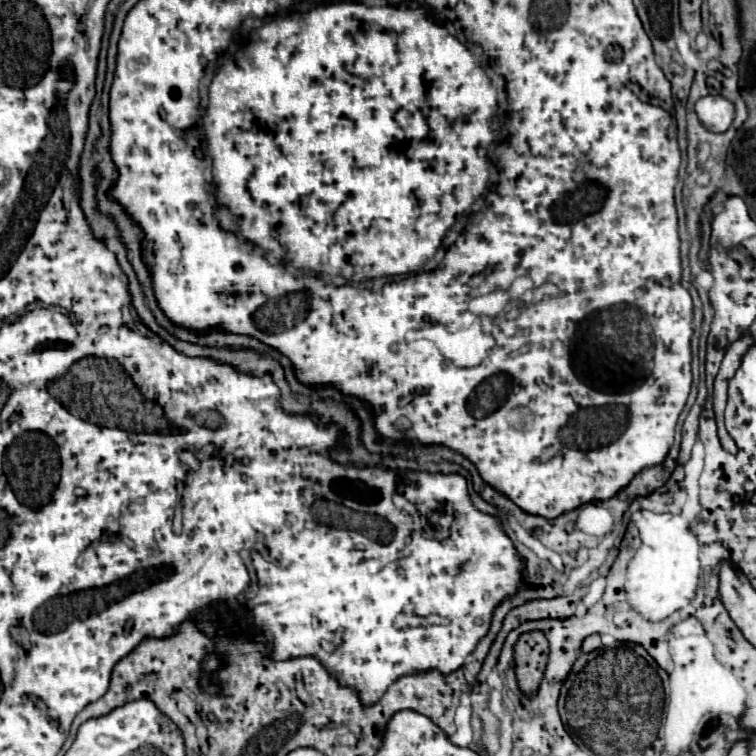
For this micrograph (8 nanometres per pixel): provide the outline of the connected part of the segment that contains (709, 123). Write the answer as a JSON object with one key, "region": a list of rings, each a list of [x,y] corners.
{"region":[[[716,94],[716,96],[700,98],[696,102],[696,114],[706,130],[724,132],[732,124],[736,110],[734,110],[732,102],[728,102],[728,98]]]}

